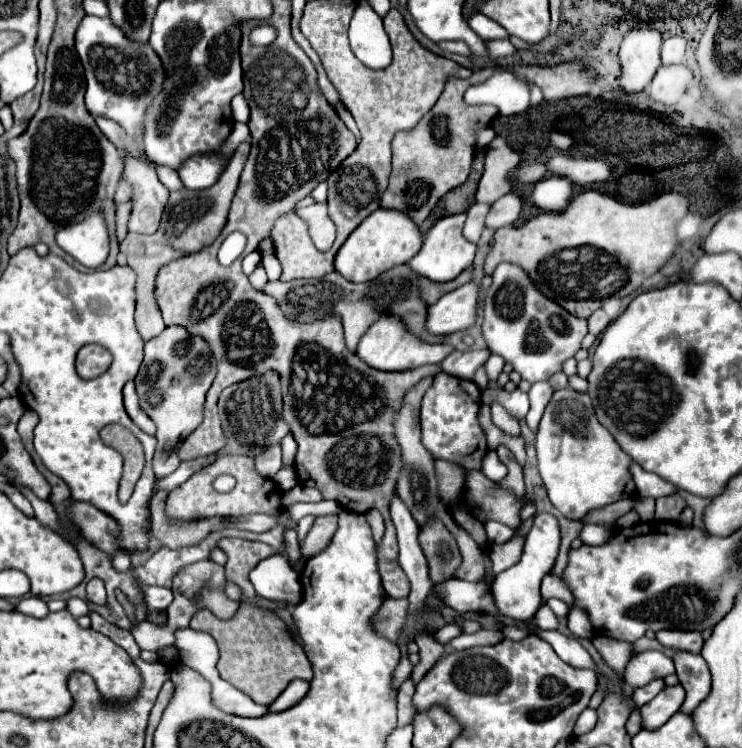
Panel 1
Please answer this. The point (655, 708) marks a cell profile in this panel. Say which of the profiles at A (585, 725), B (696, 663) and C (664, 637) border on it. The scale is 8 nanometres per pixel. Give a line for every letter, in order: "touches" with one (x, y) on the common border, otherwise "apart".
A: apart
B: touches (684, 694)
C: apart

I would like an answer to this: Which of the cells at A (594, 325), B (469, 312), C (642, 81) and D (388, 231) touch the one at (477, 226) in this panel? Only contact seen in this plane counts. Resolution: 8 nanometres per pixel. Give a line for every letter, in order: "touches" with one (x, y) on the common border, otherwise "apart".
A: apart
B: apart
C: apart
D: apart

